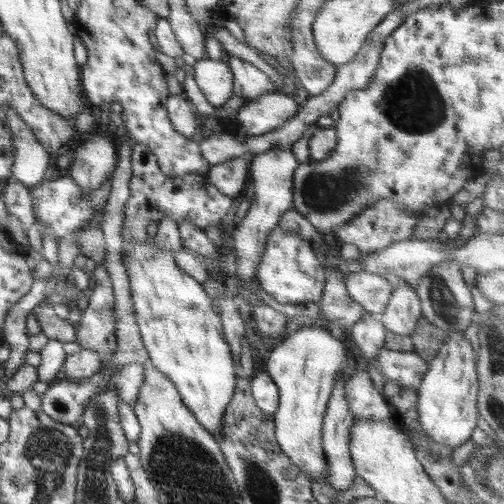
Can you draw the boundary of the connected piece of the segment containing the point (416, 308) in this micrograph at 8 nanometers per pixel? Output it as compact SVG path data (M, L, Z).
M405 281L404 285L392 291L386 311L382 313L382 325L386 331L395 335L410 336L421 317L421 303L415 288Z

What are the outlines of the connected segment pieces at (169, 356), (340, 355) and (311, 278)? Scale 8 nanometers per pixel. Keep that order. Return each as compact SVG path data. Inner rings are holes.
M147 235L146 240L133 244L124 254L136 323L143 345L146 346L151 364L174 383L182 402L197 418L198 423L202 424L202 428L212 437L218 437L218 433L222 431L223 414L234 394L237 379L232 352L225 338L220 316L212 308L210 296L206 295L201 284L178 269L173 251L155 250L152 241L153 238Z
M318 324L298 325L294 334L270 351L266 373L279 388L279 405L273 414L276 443L310 482L320 481L329 486L325 480L327 462L322 448L323 418L334 383L340 377L344 364L348 363L351 363L350 353L344 348L344 343Z
M281 227L272 229L267 236L263 259L256 267L255 277L259 287L282 304L318 302L325 288L325 270L310 243L298 232Z

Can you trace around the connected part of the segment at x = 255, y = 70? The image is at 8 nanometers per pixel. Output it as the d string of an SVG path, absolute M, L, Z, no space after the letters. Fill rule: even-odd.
M229 53L224 60L233 72L233 94L242 95L245 103L276 92L276 85L257 66Z

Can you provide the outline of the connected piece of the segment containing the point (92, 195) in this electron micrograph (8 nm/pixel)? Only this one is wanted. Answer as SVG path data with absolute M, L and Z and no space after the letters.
M68 174L55 180L40 182L31 189L33 215L40 236L45 234L43 226L56 238L62 238L69 232L76 231L86 224L89 216L99 213L104 208L111 191L111 178L105 180L96 190L83 194L83 190Z

